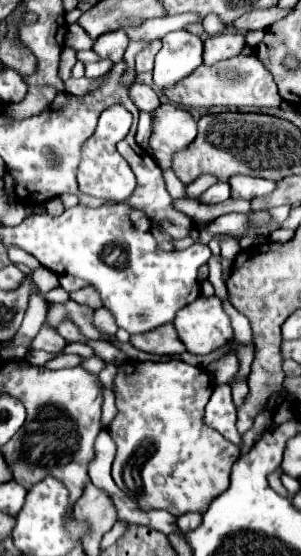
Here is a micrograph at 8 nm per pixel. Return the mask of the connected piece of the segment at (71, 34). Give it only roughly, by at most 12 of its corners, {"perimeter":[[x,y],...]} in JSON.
{"perimeter":[[70,24],[66,44],[88,50],[92,38],[80,24]]}

